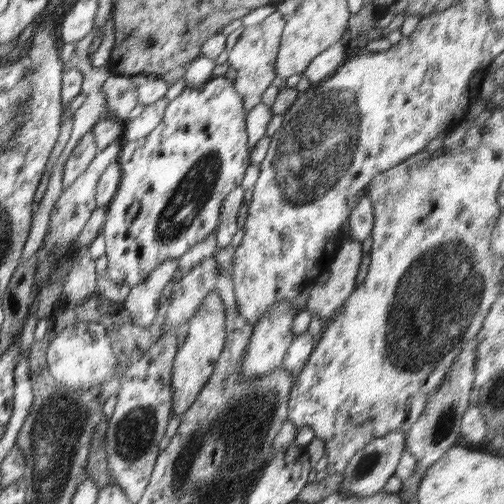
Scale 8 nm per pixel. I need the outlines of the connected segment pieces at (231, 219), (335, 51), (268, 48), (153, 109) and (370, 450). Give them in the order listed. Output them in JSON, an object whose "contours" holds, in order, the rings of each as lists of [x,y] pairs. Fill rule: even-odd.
{"contours":[[[[240,184],[224,199],[219,215],[220,226],[214,231],[220,249],[228,246],[238,232],[237,213],[244,204],[244,191]]],[[[335,42],[310,62],[303,75],[311,83],[322,82],[333,76],[333,72],[336,72],[336,69],[343,64],[345,59],[346,42]]],[[[275,11],[258,25],[248,26],[244,29],[235,46],[228,52],[229,68],[234,68],[238,76],[233,81],[236,93],[242,99],[244,111],[250,113],[252,108],[261,102],[262,96],[275,77],[275,60],[280,48],[281,36],[286,21],[282,15]]],[[[165,97],[160,98],[160,100],[157,100],[154,104],[146,105],[144,112],[142,112],[138,118],[123,123],[121,141],[123,143],[128,143],[144,138],[144,136],[150,134],[160,121],[162,121],[168,104],[168,99]]],[[[395,430],[374,439],[364,448],[358,449],[352,458],[349,458],[346,468],[342,472],[342,482],[340,482],[337,492],[347,492],[350,496],[372,496],[382,491],[386,482],[395,474],[406,443],[406,432]]]]}

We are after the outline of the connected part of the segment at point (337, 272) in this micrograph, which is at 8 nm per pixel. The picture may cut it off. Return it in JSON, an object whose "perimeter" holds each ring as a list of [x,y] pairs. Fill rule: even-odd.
{"perimeter":[[[343,238],[333,261],[328,266],[329,277],[324,282],[313,281],[313,284],[308,286],[309,299],[306,310],[311,315],[319,316],[326,323],[335,311],[343,306],[344,301],[352,294],[358,282],[357,274],[359,273],[362,255],[362,242],[352,238]]]}

